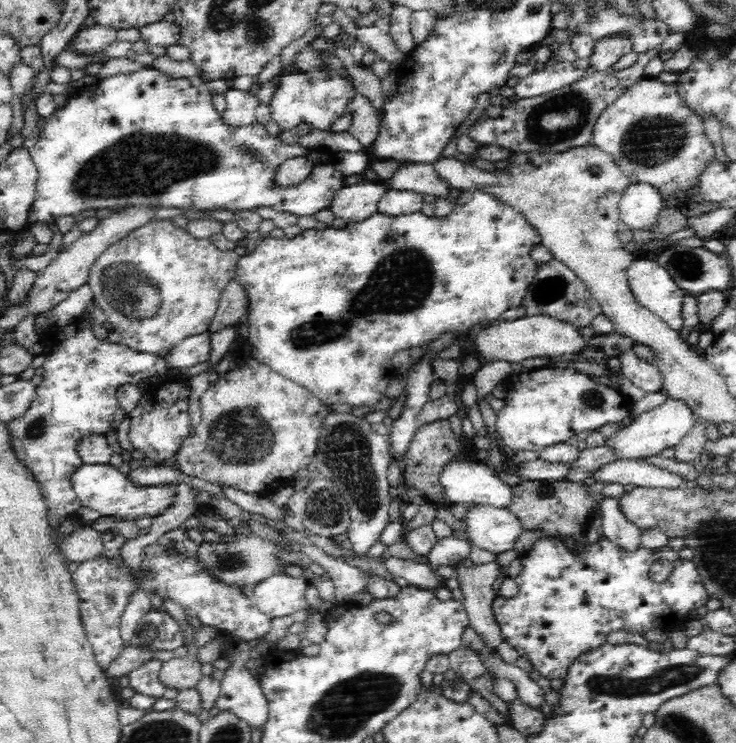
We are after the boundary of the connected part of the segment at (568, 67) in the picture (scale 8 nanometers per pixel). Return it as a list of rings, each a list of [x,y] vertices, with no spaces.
[[[574,61],[557,62],[553,66],[545,66],[542,70],[532,71],[527,77],[518,80],[513,89],[519,98],[535,98],[594,73],[590,66],[584,70],[577,68]]]

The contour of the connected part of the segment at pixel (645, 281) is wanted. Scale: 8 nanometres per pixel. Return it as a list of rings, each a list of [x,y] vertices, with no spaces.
[[[638,255],[627,270],[627,279],[640,306],[658,315],[672,330],[680,331],[683,328],[682,304],[688,292],[674,282],[666,267],[660,266],[658,261],[652,258]]]

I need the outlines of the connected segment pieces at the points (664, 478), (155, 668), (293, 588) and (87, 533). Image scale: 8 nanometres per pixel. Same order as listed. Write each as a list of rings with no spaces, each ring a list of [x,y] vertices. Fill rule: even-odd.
[[[616,461],[604,464],[596,472],[592,472],[592,478],[596,483],[612,483],[632,485],[643,488],[678,488],[685,490],[694,485],[684,476],[668,472],[664,468],[658,468],[644,461]]]
[[[150,659],[148,662],[129,672],[129,684],[136,693],[148,695],[154,698],[162,698],[166,692],[166,686],[160,681],[160,668],[163,662],[157,659]]]
[[[285,573],[271,575],[256,584],[252,599],[258,610],[273,619],[290,616],[309,606],[305,598],[309,584],[303,576],[292,578]]]
[[[90,524],[68,534],[60,542],[59,549],[69,562],[86,562],[103,554],[103,538]]]

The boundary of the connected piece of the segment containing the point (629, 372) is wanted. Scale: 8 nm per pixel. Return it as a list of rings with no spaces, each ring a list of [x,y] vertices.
[[[633,348],[621,352],[617,357],[621,362],[620,373],[644,390],[646,394],[663,391],[663,378],[654,362],[649,363],[638,358]]]

